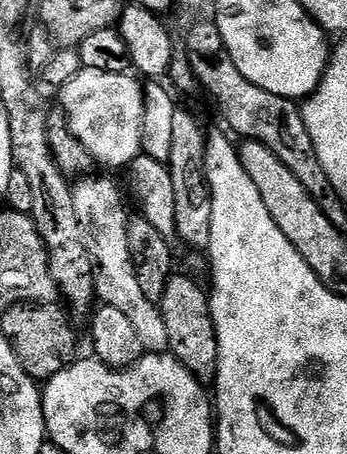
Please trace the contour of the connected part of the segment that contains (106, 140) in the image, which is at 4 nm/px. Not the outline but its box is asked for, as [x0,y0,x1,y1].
[57,68,144,170]

